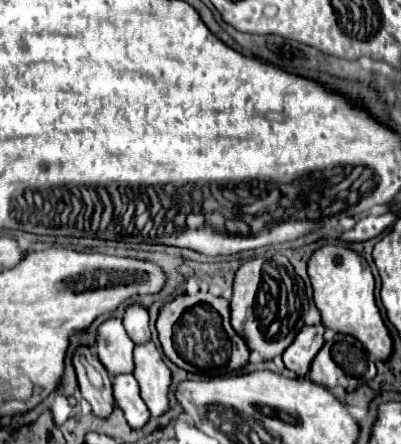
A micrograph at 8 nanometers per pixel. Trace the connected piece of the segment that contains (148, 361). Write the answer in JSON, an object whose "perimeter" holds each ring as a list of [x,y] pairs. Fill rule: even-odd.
{"perimeter":[[[152,341],[134,345],[134,371],[140,385],[140,395],[152,417],[162,415],[168,409],[168,385],[172,381],[172,373],[162,361],[156,345]]]}

